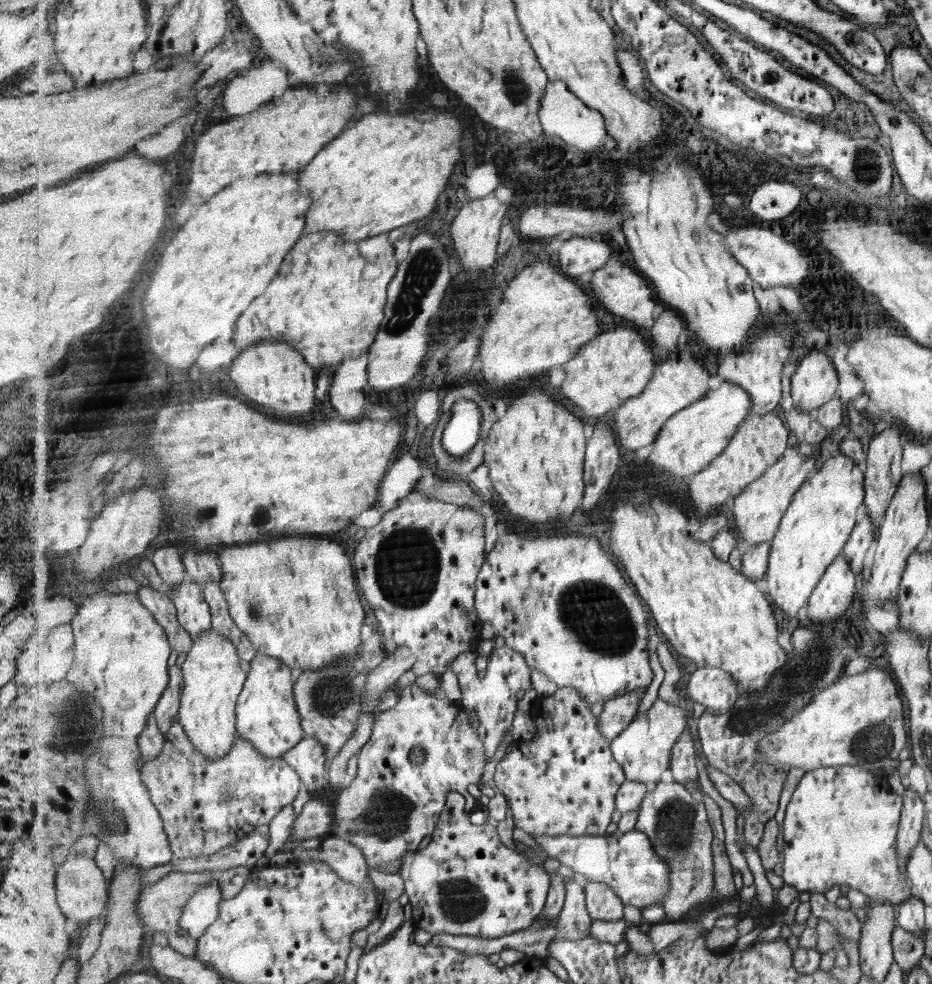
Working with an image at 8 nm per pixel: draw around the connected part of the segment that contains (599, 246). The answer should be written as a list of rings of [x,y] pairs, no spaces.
[[[593,237],[567,239],[557,251],[559,268],[570,278],[595,273],[613,258],[609,240]]]

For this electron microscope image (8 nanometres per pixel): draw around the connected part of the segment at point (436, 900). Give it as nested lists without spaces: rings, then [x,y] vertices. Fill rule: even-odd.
[[[451,793],[447,798],[446,810],[442,814],[442,818],[439,820],[439,824],[434,830],[430,843],[423,849],[407,854],[406,859],[402,860],[402,867],[400,868],[400,876],[404,880],[405,889],[404,892],[410,896],[410,904],[412,905],[412,921],[415,928],[422,928],[429,932],[431,935],[436,934],[454,934],[454,935],[469,935],[478,936],[483,938],[501,938],[519,932],[521,929],[529,929],[535,926],[538,920],[539,914],[543,913],[546,908],[546,902],[548,901],[548,894],[552,885],[552,876],[547,873],[544,867],[539,866],[539,861],[534,856],[520,854],[517,850],[511,850],[507,848],[501,840],[499,840],[499,834],[497,834],[497,827],[491,826],[491,824],[483,823],[482,825],[471,824],[469,820],[470,814],[466,811],[467,800],[463,795],[458,793]]]

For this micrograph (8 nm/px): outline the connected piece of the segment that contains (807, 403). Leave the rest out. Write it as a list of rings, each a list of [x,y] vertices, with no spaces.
[[[811,349],[802,354],[791,386],[793,407],[815,412],[819,406],[834,398],[839,389],[839,372],[833,358],[825,350]]]

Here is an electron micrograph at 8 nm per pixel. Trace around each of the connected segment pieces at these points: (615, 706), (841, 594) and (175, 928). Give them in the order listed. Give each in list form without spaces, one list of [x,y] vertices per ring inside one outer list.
[[[638,688],[637,691],[631,691],[605,703],[604,711],[600,714],[599,728],[610,741],[617,738],[632,723],[645,692],[646,688]]]
[[[843,554],[826,570],[826,574],[818,582],[810,604],[807,607],[808,616],[813,625],[821,624],[821,620],[833,620],[847,612],[847,608],[855,596],[857,574],[851,568],[851,563]]]
[[[199,871],[199,872],[177,872],[168,873],[159,881],[147,884],[143,887],[137,905],[139,916],[143,926],[147,929],[163,933],[171,948],[175,948],[183,956],[197,958],[197,939],[179,933],[179,919],[183,913],[183,907],[193,898],[196,890],[210,884],[212,880],[219,880],[222,871]]]

